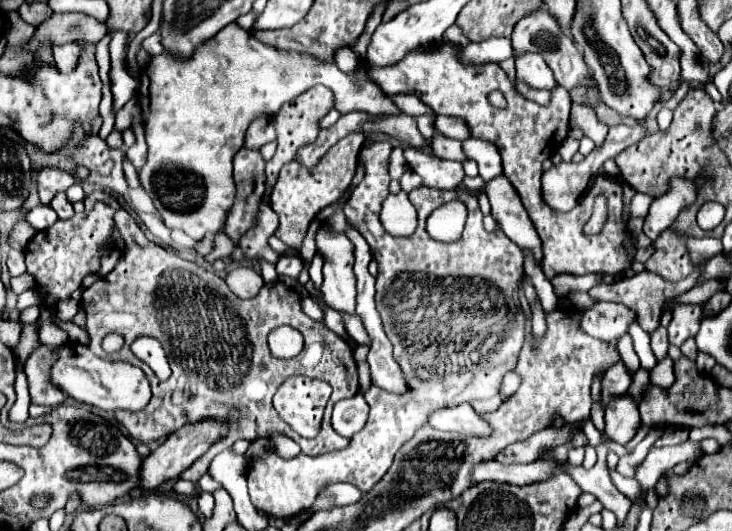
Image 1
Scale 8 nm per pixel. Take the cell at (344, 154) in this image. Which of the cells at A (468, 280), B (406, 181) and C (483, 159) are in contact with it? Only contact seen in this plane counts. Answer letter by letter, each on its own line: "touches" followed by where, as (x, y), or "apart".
A: touches (360, 152)
B: apart
C: apart

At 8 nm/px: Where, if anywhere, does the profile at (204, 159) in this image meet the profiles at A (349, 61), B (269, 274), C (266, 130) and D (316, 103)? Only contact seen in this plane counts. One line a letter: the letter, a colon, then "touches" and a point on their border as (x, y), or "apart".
A: touches (343, 70)
B: apart
C: touches (250, 124)
D: touches (307, 90)

